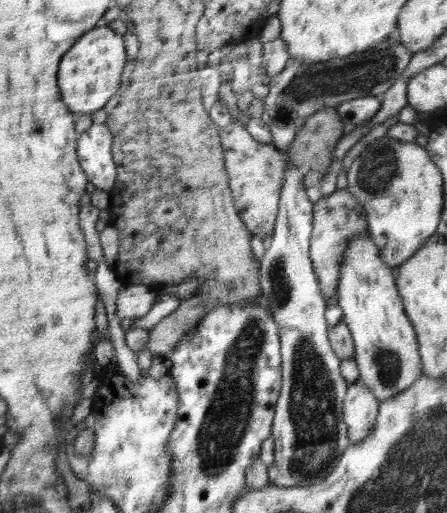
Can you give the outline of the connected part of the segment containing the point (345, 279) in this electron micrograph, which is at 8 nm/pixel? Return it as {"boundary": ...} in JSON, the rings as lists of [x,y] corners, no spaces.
{"boundary":[[[371,236],[353,238],[345,248],[337,286],[342,323],[349,327],[359,377],[380,402],[407,390],[423,374],[417,335],[396,286],[396,269],[387,266]]]}

